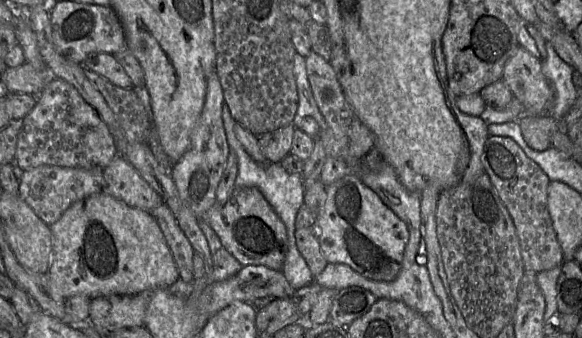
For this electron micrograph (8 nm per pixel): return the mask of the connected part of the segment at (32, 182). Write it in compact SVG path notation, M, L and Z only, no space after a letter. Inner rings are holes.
M41 165L21 173L18 194L43 222L51 226L73 203L102 191L103 171L98 166L70 168Z

